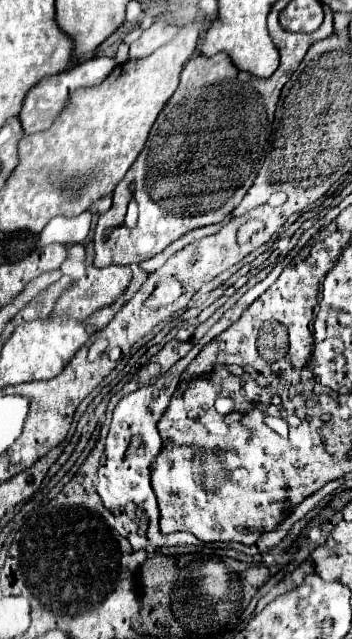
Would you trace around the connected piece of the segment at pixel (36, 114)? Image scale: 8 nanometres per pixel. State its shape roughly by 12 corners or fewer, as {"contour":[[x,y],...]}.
{"contour":[[92,57],[40,81],[24,99],[24,133],[50,129],[74,91],[118,63]]}

